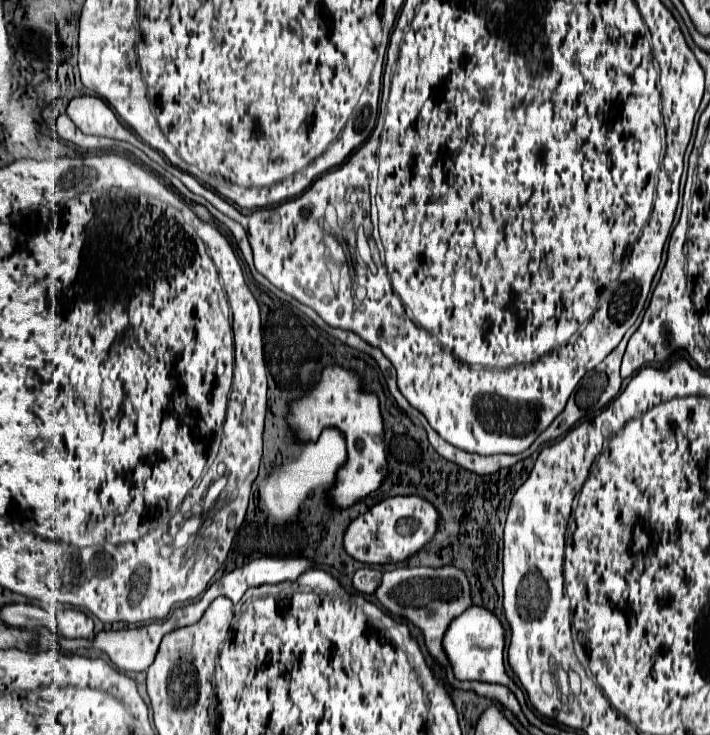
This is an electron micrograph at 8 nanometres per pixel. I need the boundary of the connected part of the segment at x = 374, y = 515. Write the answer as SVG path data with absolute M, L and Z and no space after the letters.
M392 496L358 516L344 534L346 552L364 564L404 562L422 550L438 530L440 512L422 496Z

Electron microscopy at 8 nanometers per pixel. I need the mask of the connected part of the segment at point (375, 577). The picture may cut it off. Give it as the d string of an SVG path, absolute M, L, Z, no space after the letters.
M362 568L354 574L354 588L362 594L374 594L378 584L382 582L382 572L374 568Z

